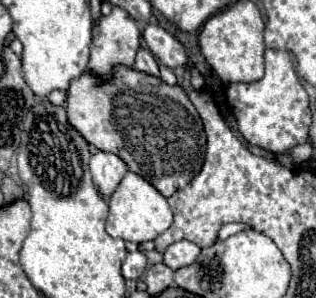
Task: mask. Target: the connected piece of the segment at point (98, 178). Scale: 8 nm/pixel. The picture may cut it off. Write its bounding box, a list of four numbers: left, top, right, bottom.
[90,151,128,197]

